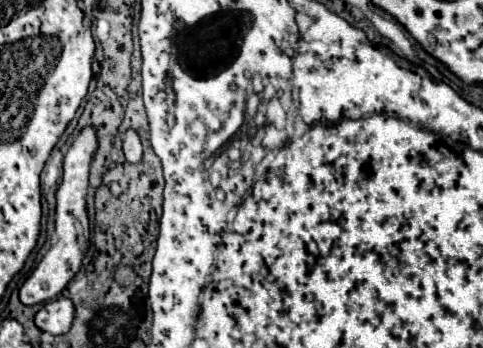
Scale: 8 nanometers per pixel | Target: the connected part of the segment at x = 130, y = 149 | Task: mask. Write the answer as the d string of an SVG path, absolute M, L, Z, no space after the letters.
M125 130L123 134L123 154L125 154L125 160L129 164L135 164L135 162L141 162L141 156L143 156L143 146L141 146L141 140L137 136L135 130Z

